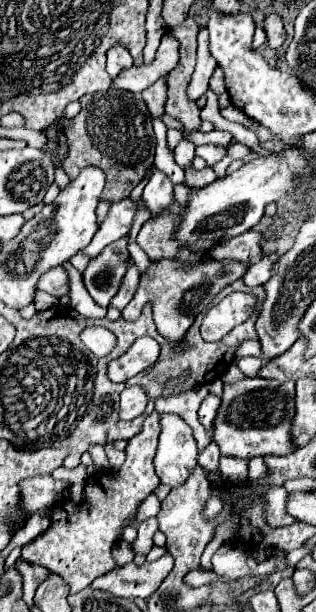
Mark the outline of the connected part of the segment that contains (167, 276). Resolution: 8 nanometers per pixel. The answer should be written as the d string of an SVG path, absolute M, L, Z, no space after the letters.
M182 248L182 252L178 252L176 260L184 260L184 262L194 262L196 266L192 270L180 270L176 266L176 260L158 260L152 262L150 270L140 278L138 284L138 292L134 294L132 302L122 310L121 315L127 321L131 321L131 316L140 314L142 308L146 304L152 304L152 314L154 314L154 322L158 328L158 334L164 336L168 340L168 344L172 348L180 346L190 330L190 326L196 320L196 314L202 312L210 300L228 284L236 282L238 278L244 276L248 264L242 262L218 262L218 260L210 260L206 264L200 264L202 254L192 254L186 248Z

